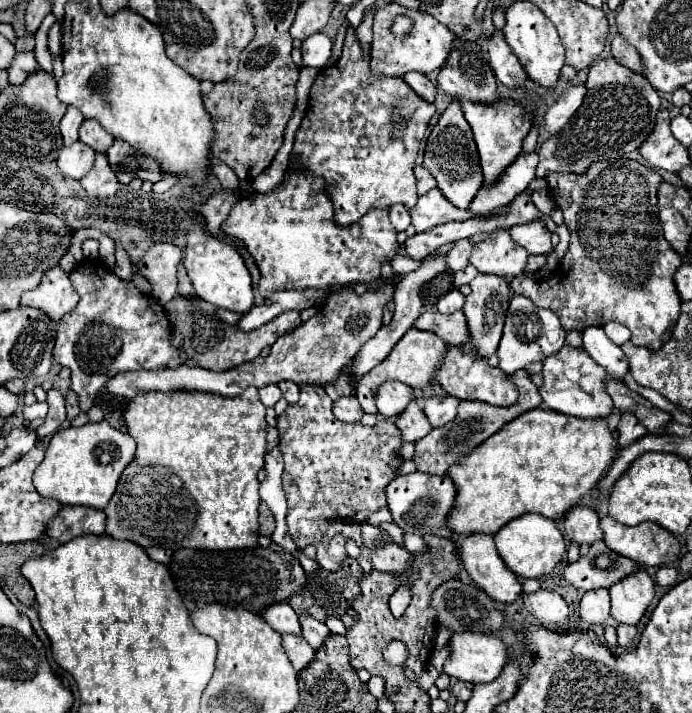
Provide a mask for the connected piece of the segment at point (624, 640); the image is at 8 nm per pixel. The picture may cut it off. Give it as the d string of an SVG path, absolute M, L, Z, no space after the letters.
M619 624L617 626L617 636L619 636L617 642L619 642L619 646L631 646L635 634L637 634L635 626L631 626L631 624Z

